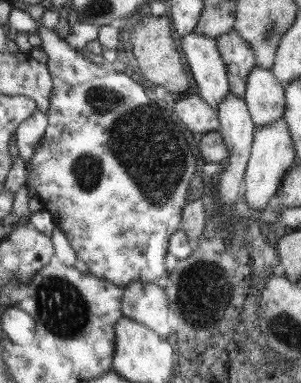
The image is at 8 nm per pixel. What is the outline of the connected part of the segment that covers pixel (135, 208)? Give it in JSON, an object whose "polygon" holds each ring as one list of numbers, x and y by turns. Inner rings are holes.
{"polygon":[[40,23,36,33,41,39,40,48,47,55,52,88,46,113,48,124,26,162,26,188,35,191,39,204,64,233,76,260,84,263,87,273,105,278,122,290,133,281,163,282,165,249,169,236,179,230,185,193,191,175,195,175,191,149,169,113,149,101,135,79,131,81,117,69,92,63]]}

